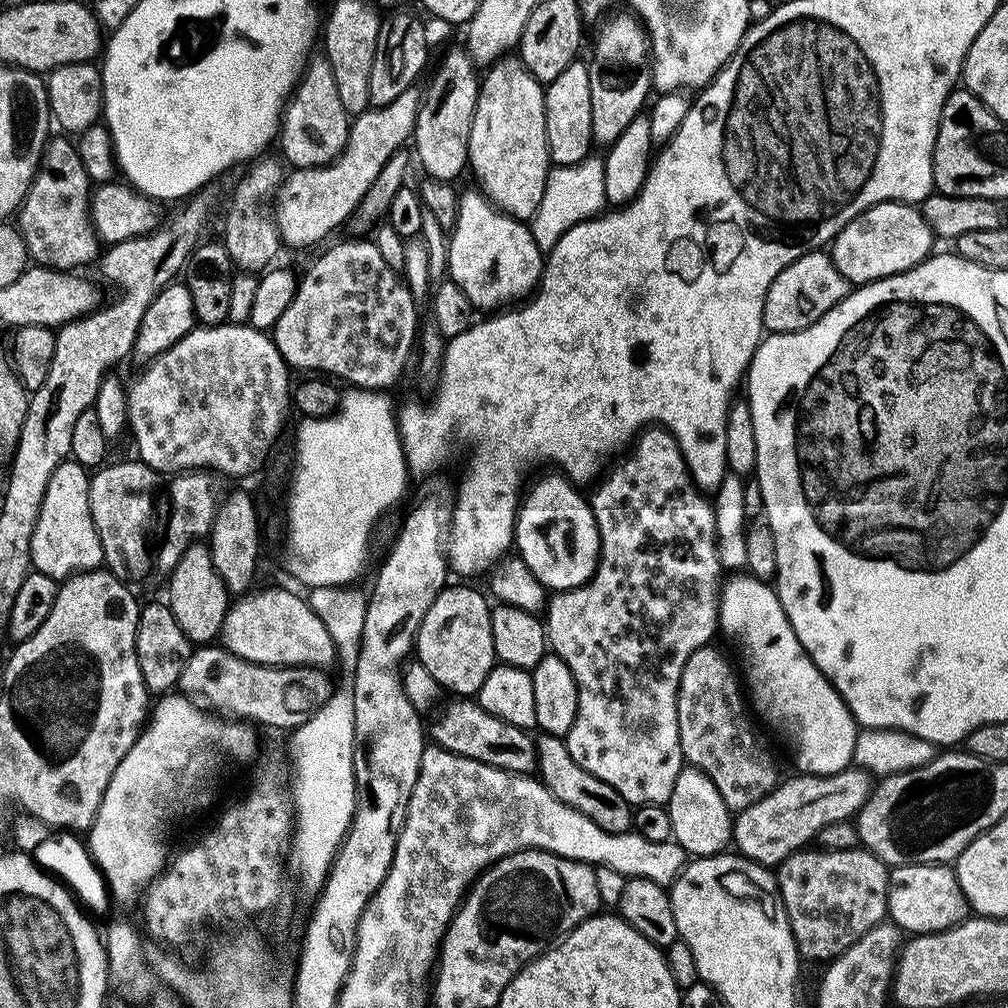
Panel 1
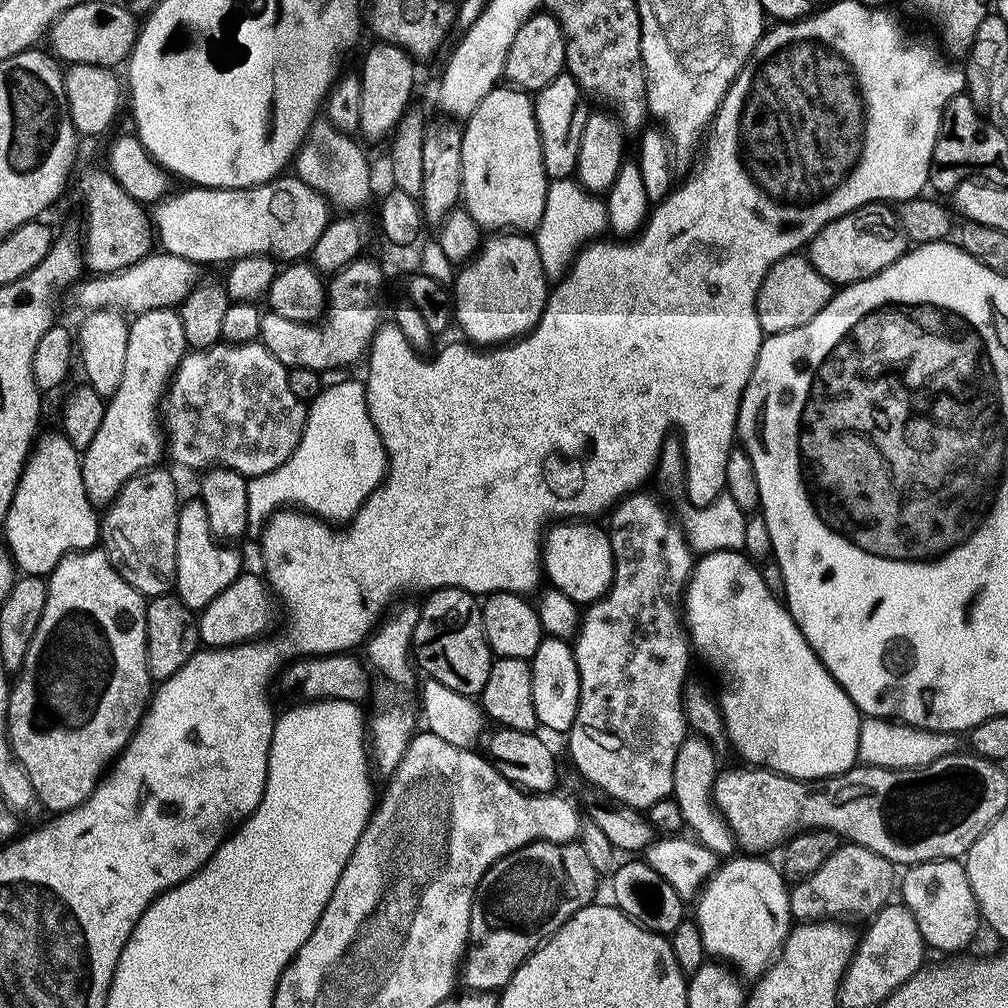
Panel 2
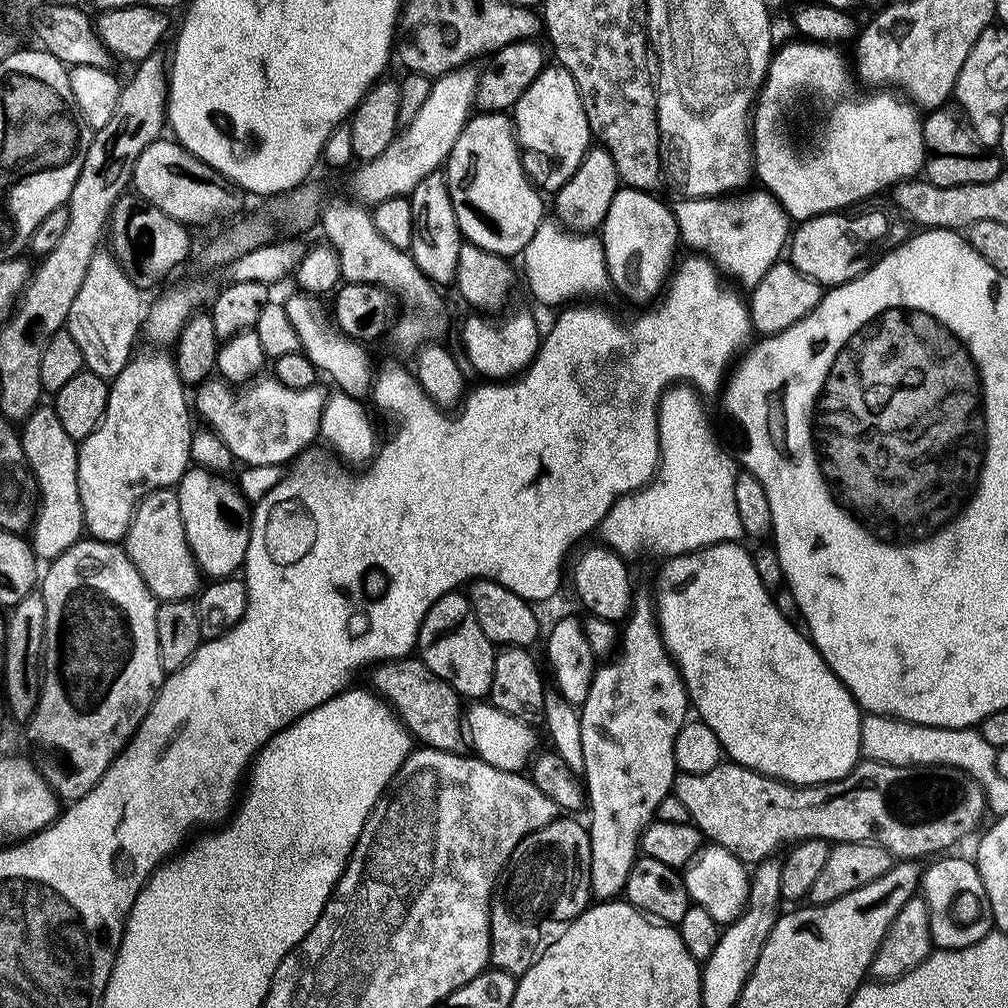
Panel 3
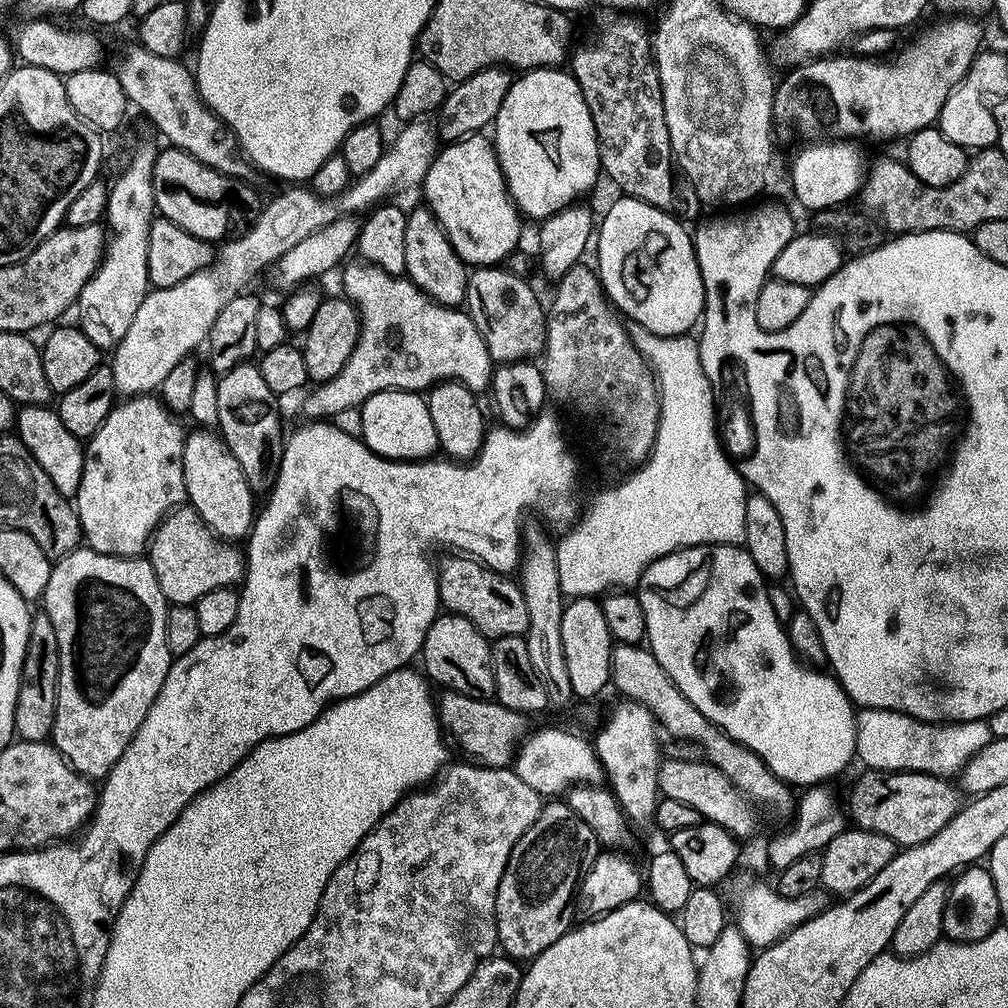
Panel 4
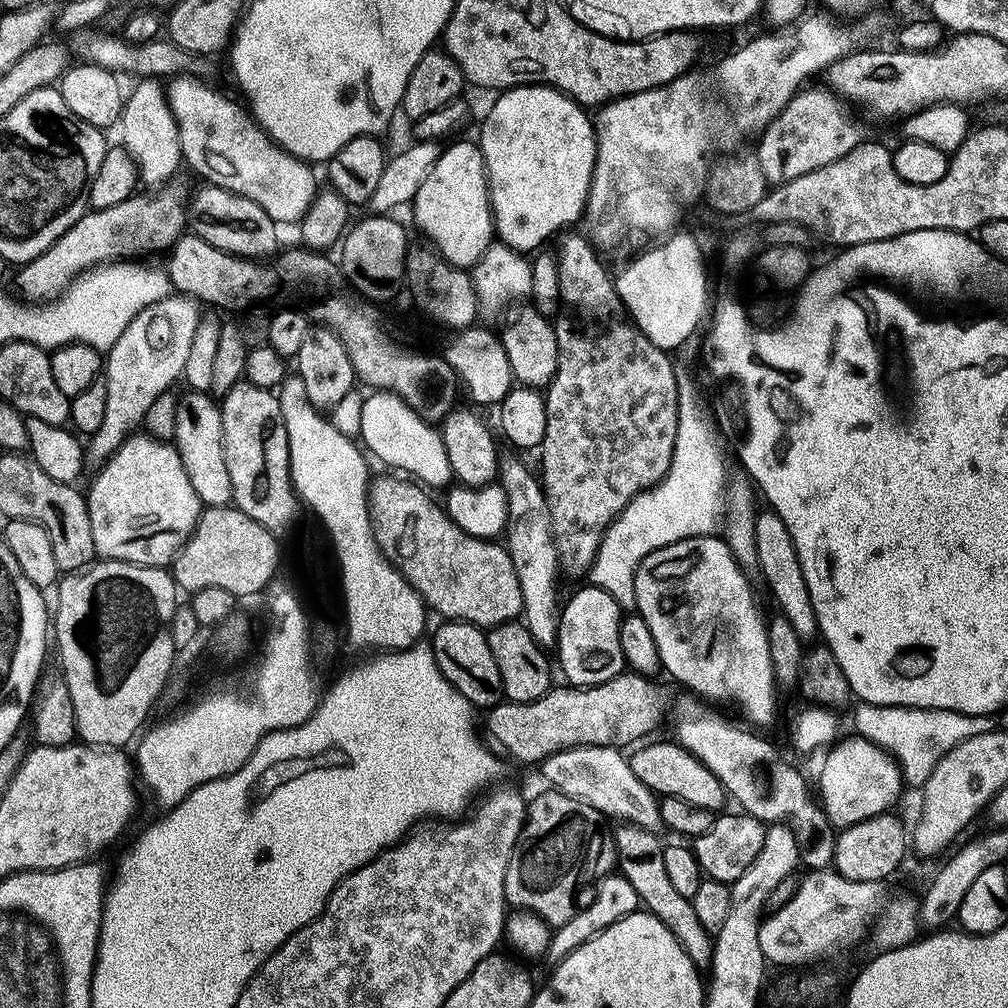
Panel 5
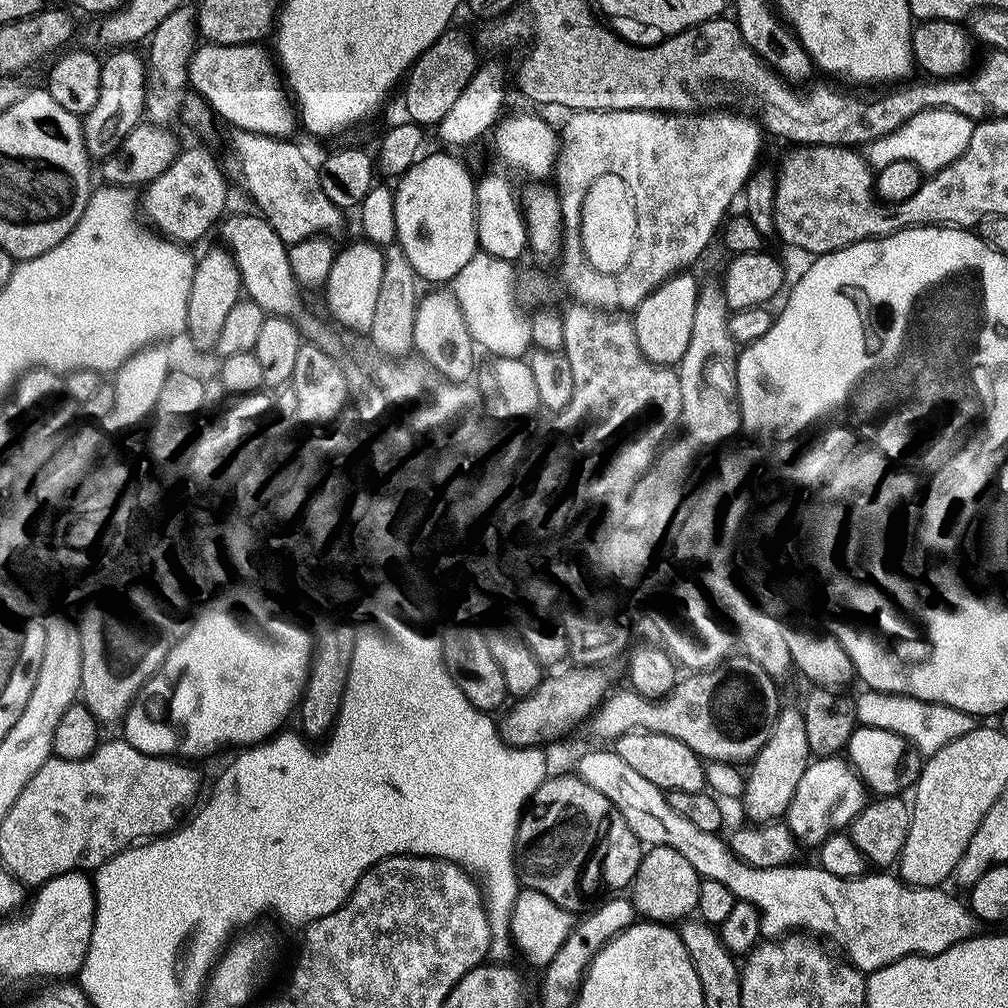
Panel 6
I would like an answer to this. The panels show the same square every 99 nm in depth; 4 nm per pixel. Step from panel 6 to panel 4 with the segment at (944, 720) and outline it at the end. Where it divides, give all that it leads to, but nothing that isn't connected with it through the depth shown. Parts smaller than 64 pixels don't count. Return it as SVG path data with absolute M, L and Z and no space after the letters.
M861 707L856 714L856 756L864 763L863 767L877 772L925 772L931 776L952 778L961 768L993 739L987 719L958 720L955 722L933 722L919 720L905 712L895 712L893 708Z

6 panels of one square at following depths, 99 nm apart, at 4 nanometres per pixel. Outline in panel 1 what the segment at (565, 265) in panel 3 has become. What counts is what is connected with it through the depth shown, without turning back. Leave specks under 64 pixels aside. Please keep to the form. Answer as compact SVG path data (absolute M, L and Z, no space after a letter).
M589 154L585 160L577 164L549 167L546 190L542 190L542 202L538 202L538 210L530 221L534 242L542 250L553 248L558 238L562 238L562 234L570 230L570 226L578 226L578 222L601 215L605 208L604 162L599 155L596 157L596 154Z

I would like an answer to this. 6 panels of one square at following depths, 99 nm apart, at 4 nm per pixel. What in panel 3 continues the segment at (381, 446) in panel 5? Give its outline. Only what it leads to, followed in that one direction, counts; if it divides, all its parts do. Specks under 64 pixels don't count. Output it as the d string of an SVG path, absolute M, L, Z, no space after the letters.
M294 292L288 300L285 299L283 305L287 318L294 326L304 356L308 357L319 371L325 371L339 391L359 400L366 399L372 382L370 362L365 350L367 347L357 340L349 339L336 327L335 317L323 299L308 293Z

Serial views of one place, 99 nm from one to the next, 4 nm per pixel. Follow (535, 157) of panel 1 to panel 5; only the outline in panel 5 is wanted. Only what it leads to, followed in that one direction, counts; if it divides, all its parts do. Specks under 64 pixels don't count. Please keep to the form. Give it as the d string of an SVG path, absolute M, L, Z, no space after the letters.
M460 140L445 147L434 162L426 182L418 186L418 194L410 205L412 216L425 241L449 260L455 268L472 270L494 243L492 203L488 197L488 175L479 143Z

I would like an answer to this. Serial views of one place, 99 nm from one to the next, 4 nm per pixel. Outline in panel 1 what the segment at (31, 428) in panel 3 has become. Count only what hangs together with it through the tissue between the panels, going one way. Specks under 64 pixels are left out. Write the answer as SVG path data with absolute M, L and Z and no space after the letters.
M73 460L55 468L46 486L42 510L31 535L31 560L35 571L60 582L78 571L95 571L103 565L104 551L89 506L89 471Z

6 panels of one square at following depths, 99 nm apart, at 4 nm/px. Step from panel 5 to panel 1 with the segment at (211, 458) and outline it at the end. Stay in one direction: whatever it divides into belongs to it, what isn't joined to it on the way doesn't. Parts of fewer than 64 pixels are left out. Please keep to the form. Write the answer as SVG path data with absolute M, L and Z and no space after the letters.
M197 542L189 546L186 554L182 554L178 566L172 568L167 580L166 603L172 609L174 618L178 618L182 634L186 634L186 638L196 646L204 646L215 641L219 637L220 628L228 612L230 593L214 566L212 552L207 543Z

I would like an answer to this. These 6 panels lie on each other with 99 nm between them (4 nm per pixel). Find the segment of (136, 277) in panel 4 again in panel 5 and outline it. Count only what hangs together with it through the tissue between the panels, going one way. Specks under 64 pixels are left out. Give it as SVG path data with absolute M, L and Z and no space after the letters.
M140 78L135 81L136 89L127 93L123 108L120 109L119 143L134 158L141 181L152 186L162 186L177 175L176 167L181 167L180 139L174 114L168 105L165 85L156 78Z

